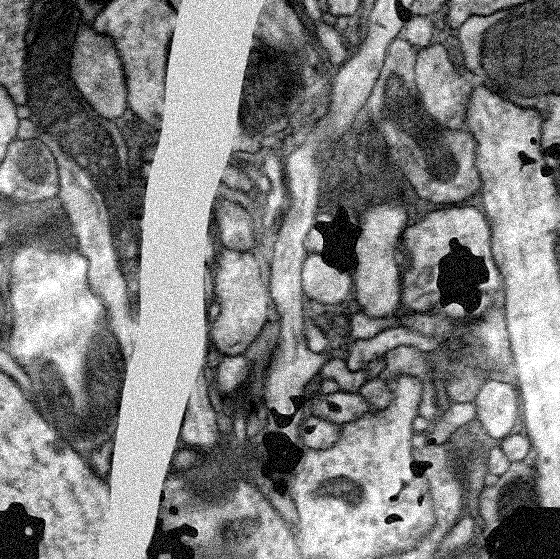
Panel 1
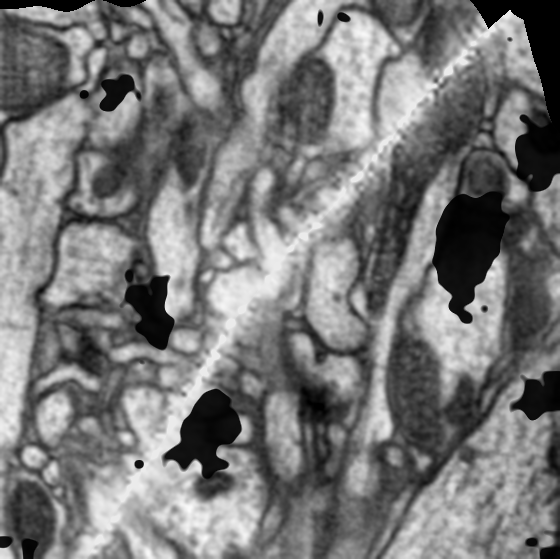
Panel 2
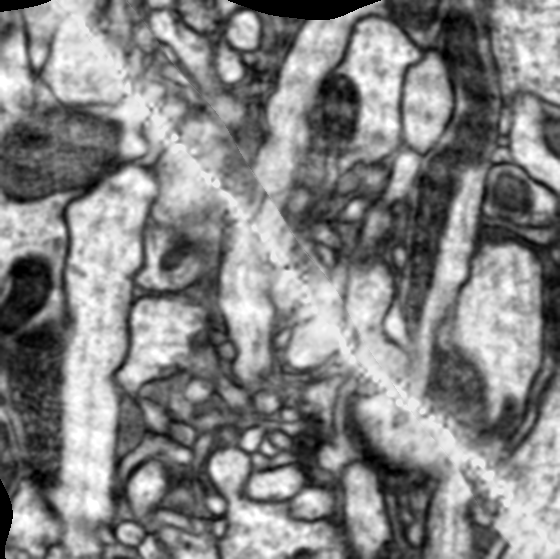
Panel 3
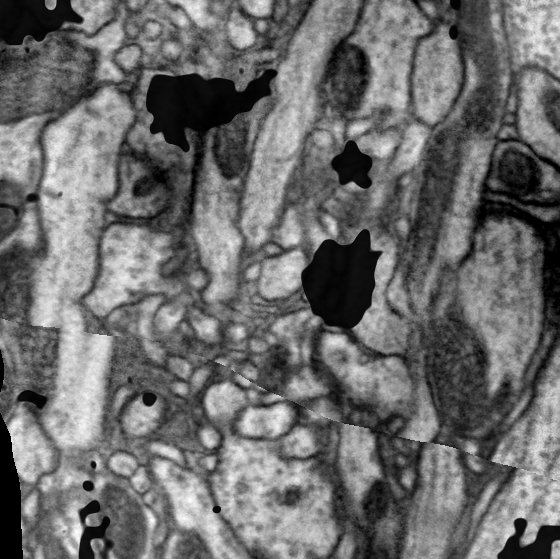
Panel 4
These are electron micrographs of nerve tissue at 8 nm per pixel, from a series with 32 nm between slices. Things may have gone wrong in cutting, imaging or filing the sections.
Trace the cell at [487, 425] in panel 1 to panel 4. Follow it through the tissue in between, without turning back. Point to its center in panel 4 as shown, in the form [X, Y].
[143, 414]

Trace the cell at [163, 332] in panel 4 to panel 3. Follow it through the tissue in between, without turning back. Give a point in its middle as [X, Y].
[196, 391]

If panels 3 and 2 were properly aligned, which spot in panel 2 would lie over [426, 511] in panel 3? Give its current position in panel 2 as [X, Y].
[343, 448]

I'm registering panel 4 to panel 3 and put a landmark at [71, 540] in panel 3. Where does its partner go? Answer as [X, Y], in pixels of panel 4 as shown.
[63, 469]

